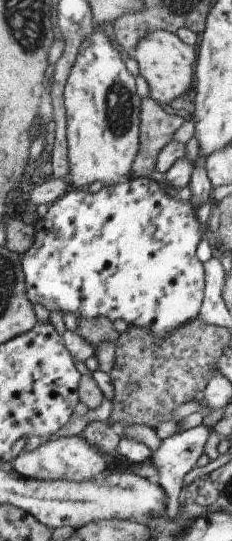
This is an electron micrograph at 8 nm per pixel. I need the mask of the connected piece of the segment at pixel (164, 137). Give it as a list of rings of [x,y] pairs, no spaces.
[[[142,98],[140,104],[140,138],[138,138],[138,152],[132,162],[130,178],[150,178],[158,180],[156,174],[156,156],[158,152],[174,140],[174,132],[180,128],[180,116],[164,110],[156,100]]]

